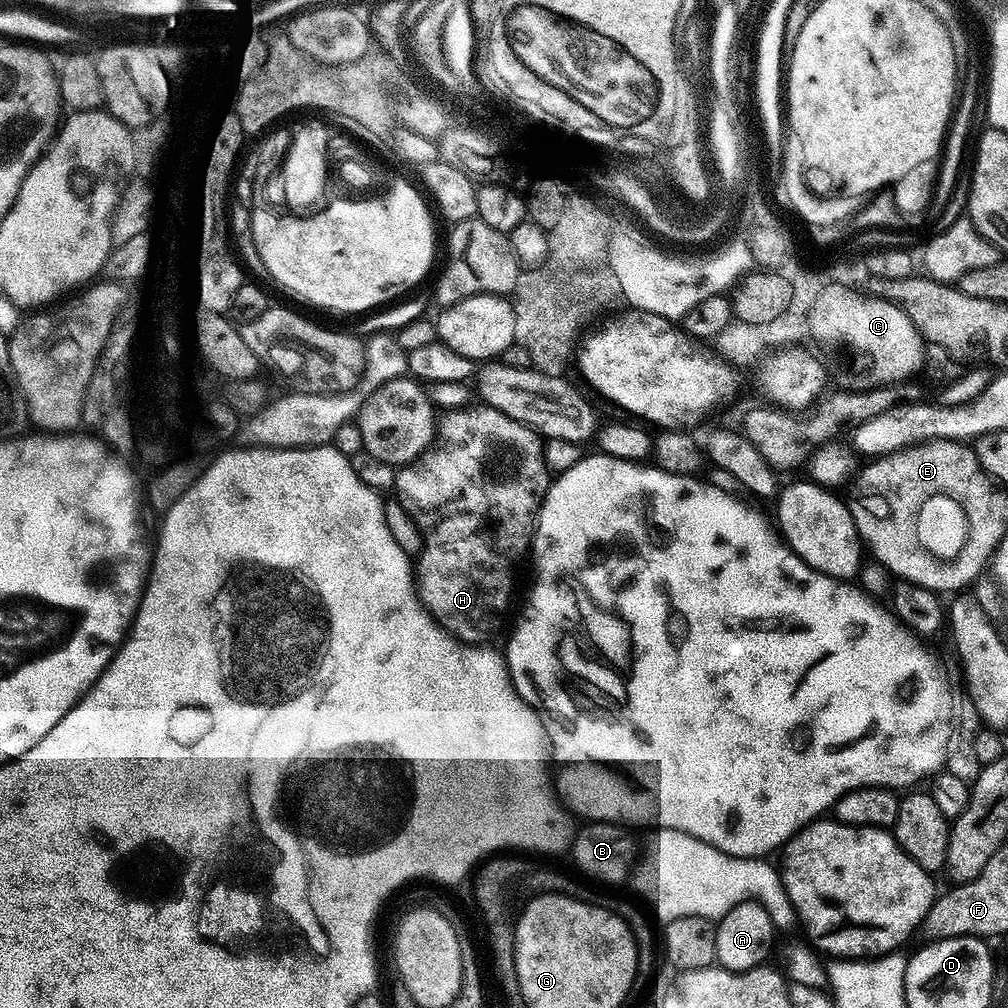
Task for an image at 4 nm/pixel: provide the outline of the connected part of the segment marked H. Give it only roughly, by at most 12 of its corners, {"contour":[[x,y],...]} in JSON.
{"contour":[[452,410],[396,473],[416,595],[479,645],[550,473],[541,437]]}

